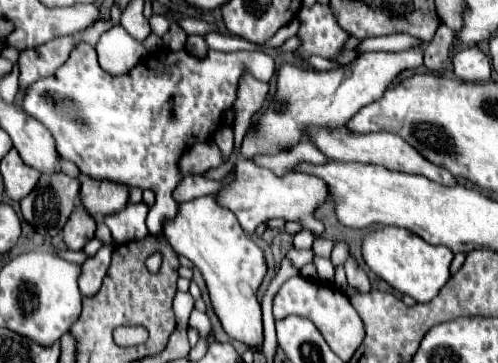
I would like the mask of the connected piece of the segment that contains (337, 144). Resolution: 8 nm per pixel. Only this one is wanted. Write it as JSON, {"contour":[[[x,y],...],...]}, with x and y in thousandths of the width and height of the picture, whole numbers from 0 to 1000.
{"contour":[[[677,350],[673,361],[657,355],[620,355],[616,377],[669,444],[689,444],[689,449],[729,449],[729,455],[765,455],[785,471],[805,471],[805,477],[833,477],[849,482],[873,504],[886,510],[918,510],[918,488],[910,488],[902,471],[894,471],[882,455],[869,455],[865,444],[849,438],[817,388],[809,388],[793,366],[737,366],[737,372],[717,372],[701,366],[693,350]]]}

